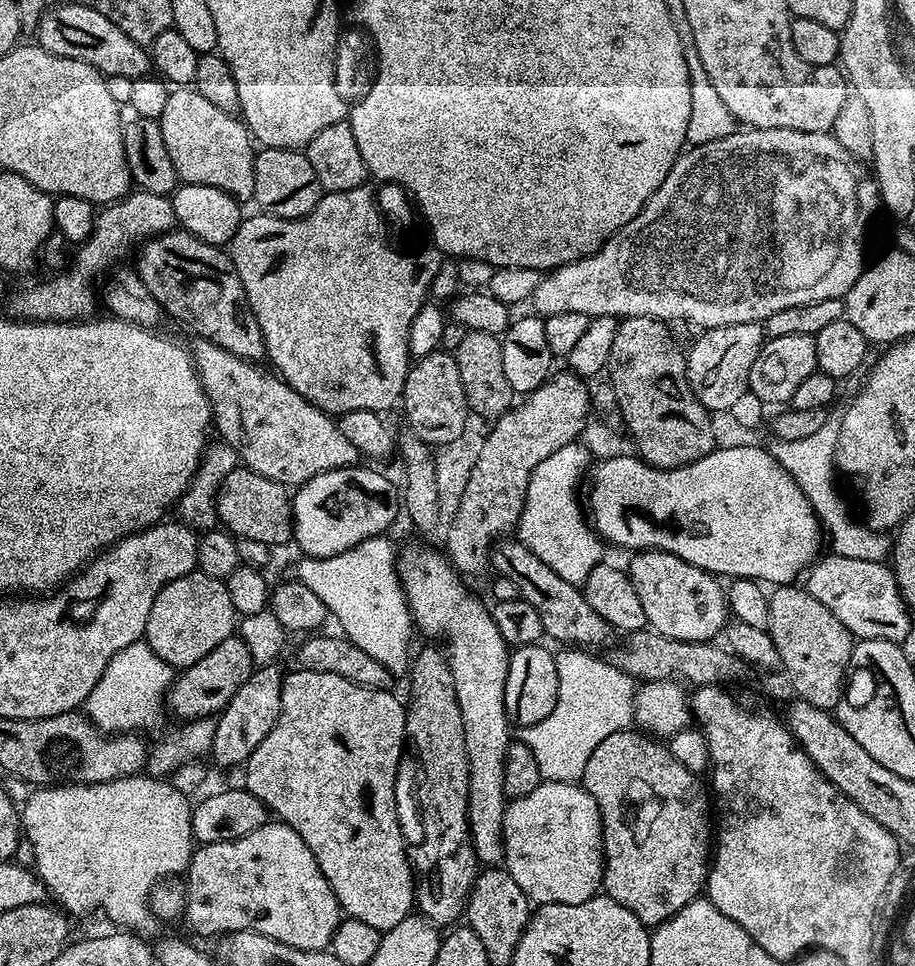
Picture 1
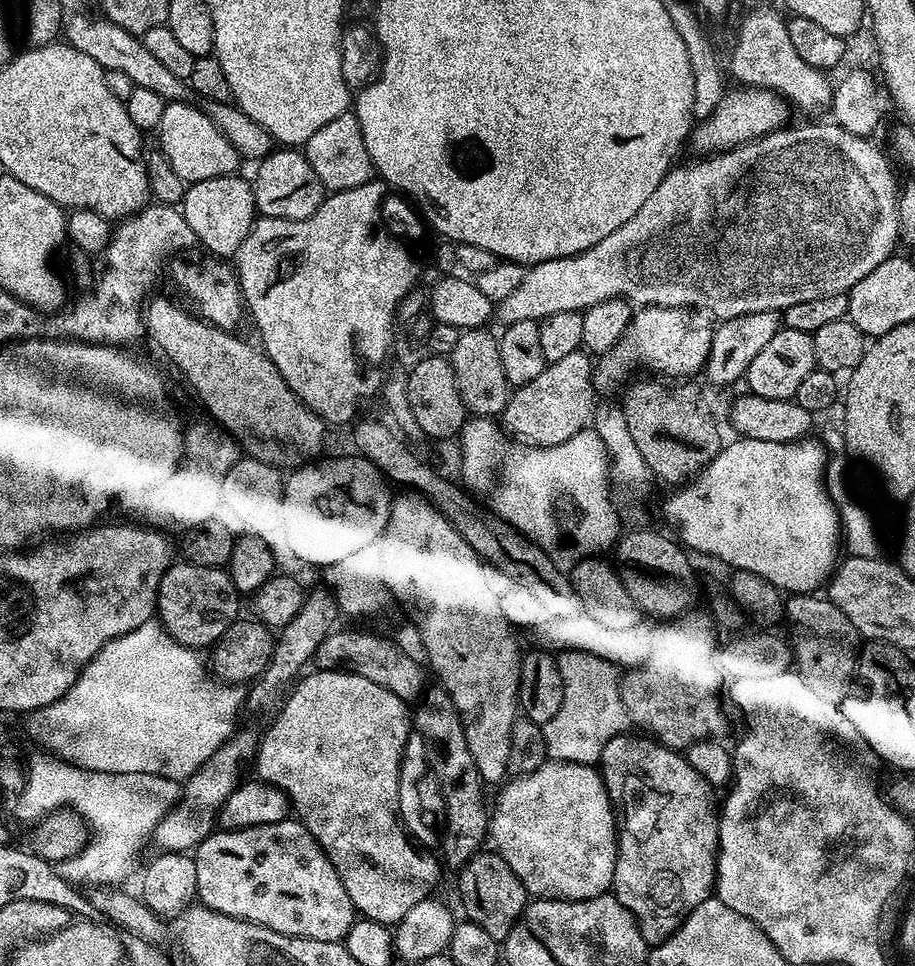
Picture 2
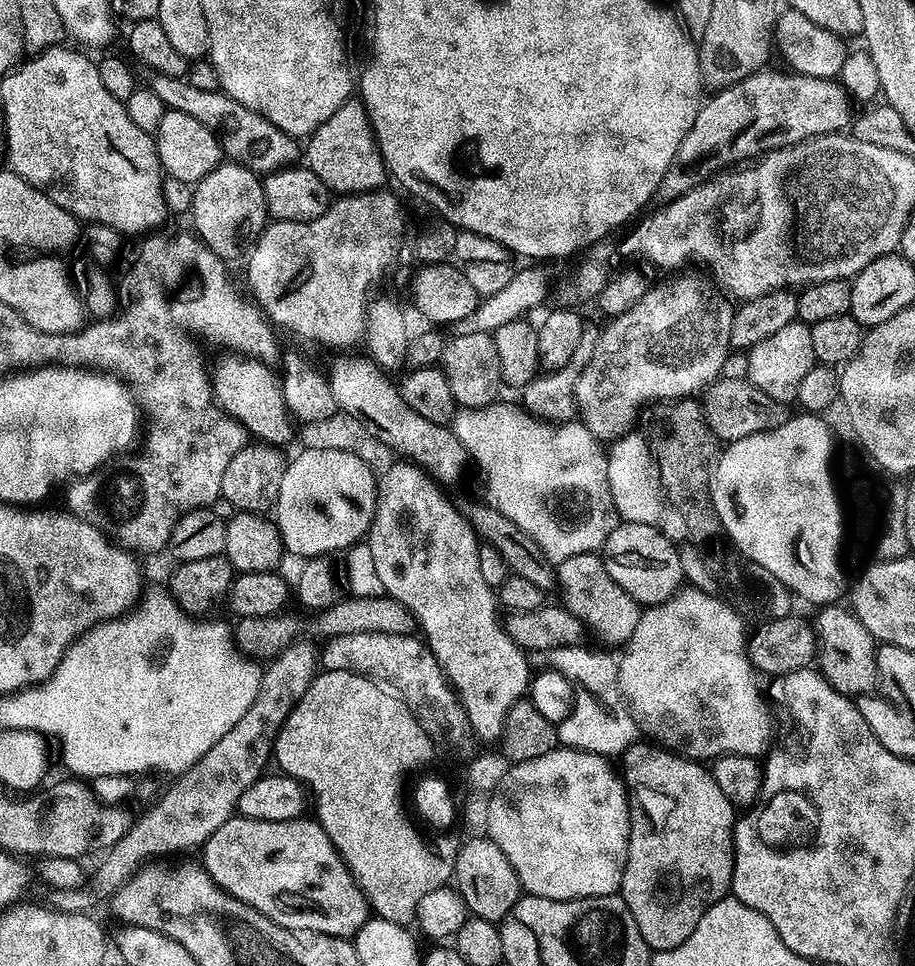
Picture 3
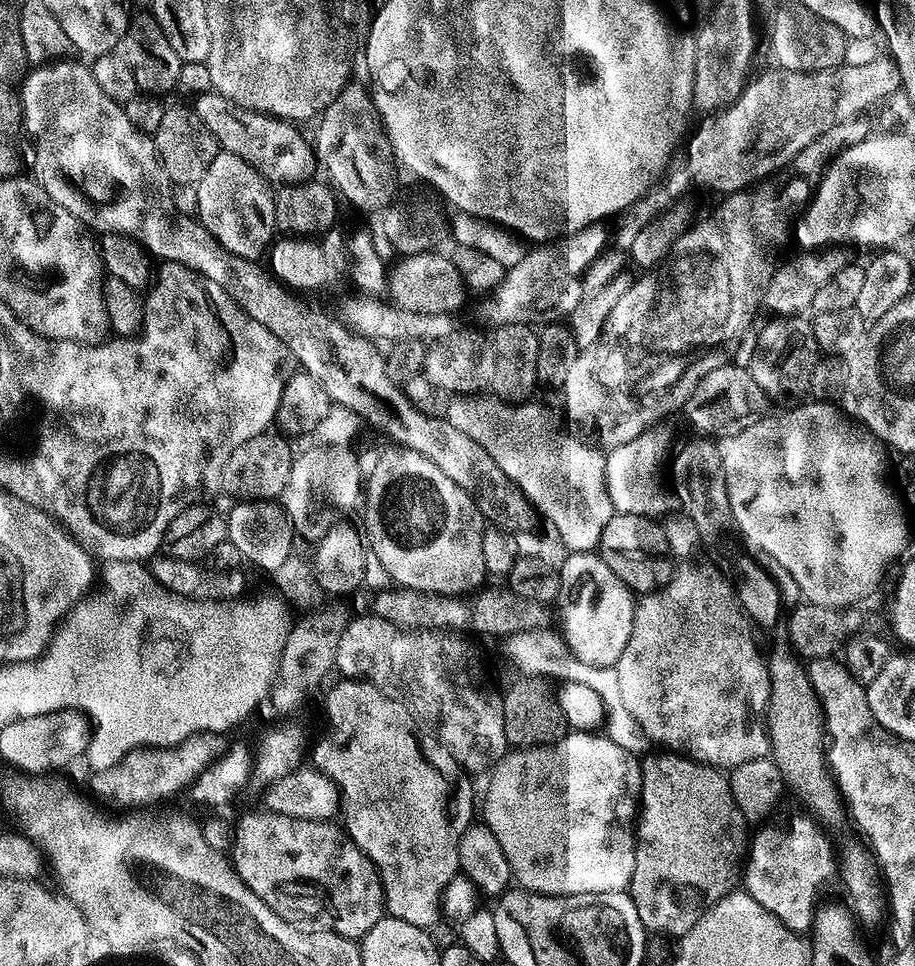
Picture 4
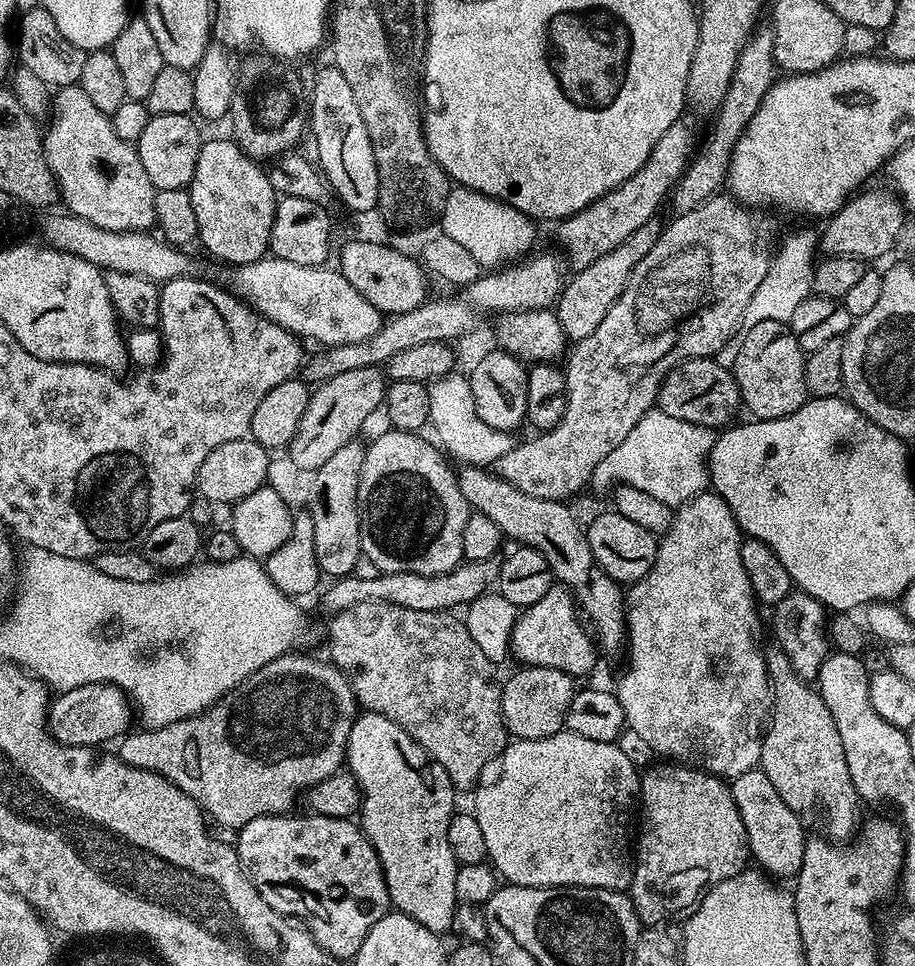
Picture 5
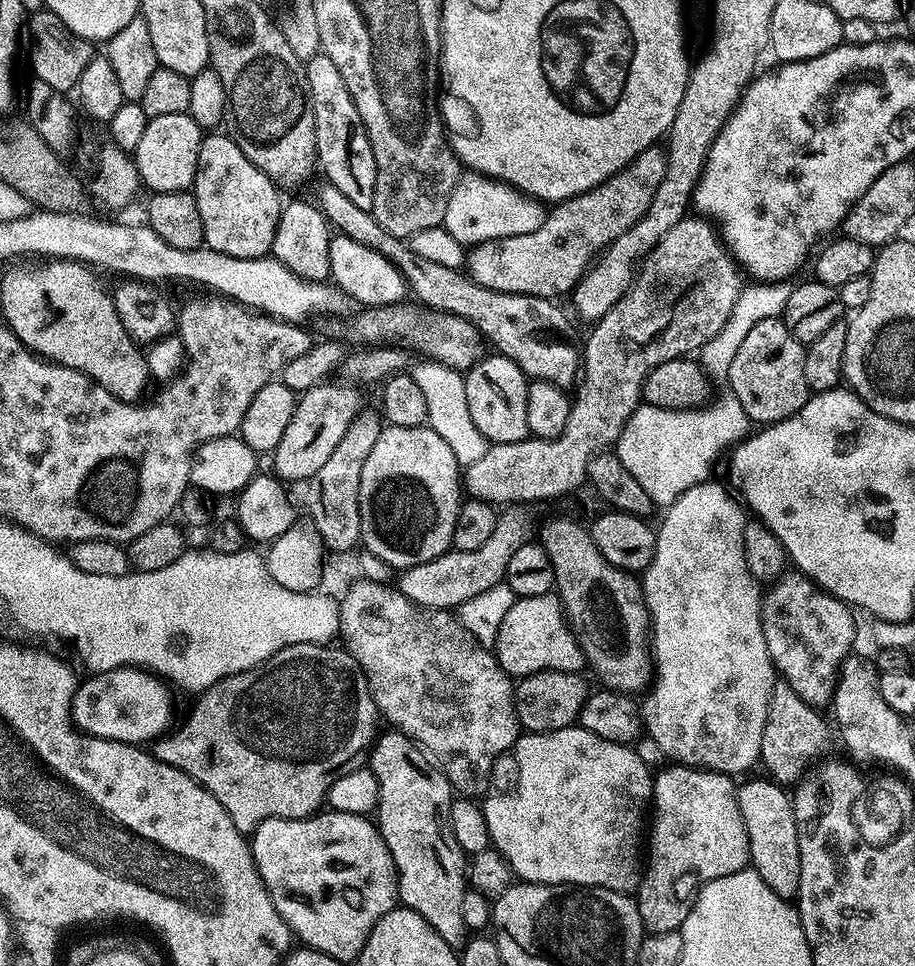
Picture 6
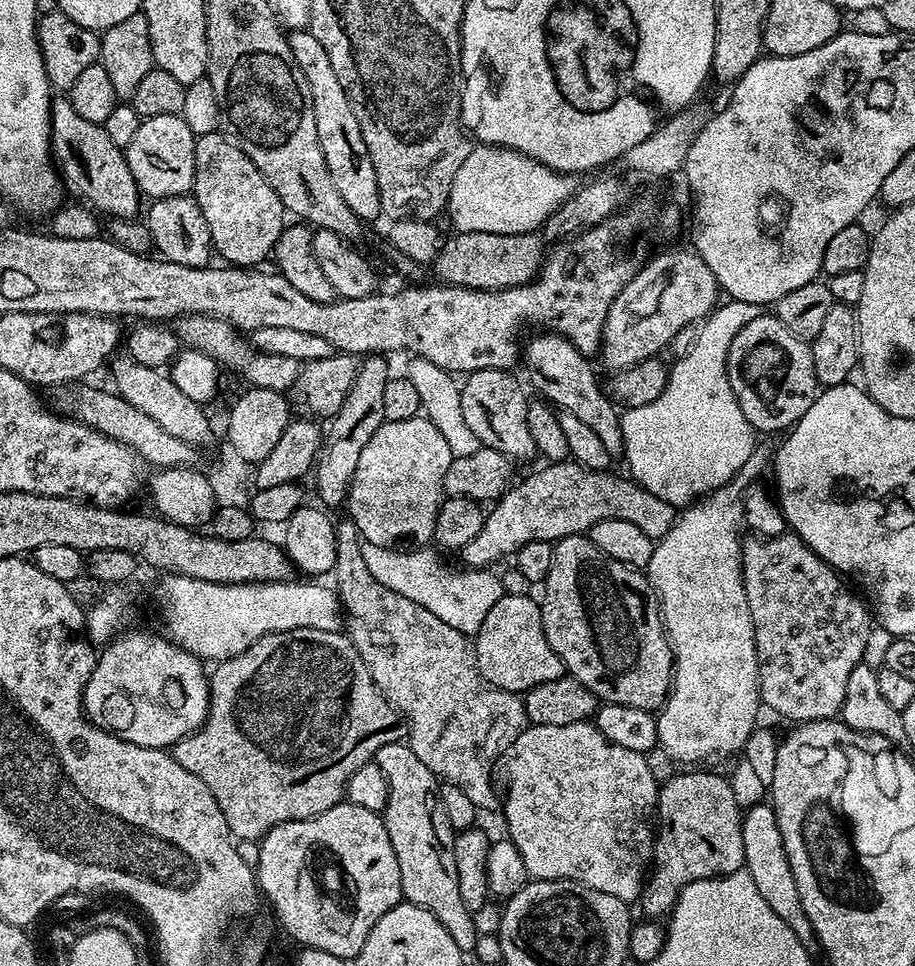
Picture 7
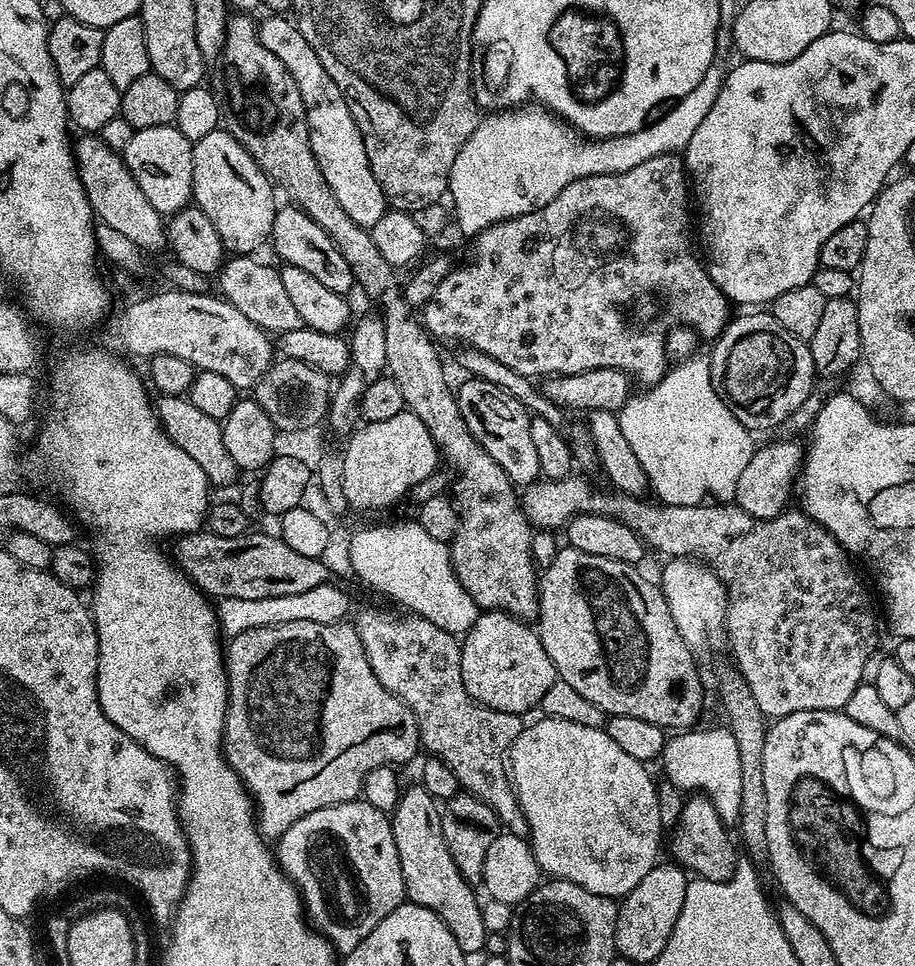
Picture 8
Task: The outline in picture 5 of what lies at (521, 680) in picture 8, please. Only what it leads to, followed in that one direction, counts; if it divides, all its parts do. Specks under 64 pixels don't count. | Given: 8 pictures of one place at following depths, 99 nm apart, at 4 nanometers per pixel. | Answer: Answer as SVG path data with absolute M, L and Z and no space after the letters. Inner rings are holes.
M554 586L546 590L538 602L517 615L516 624L512 627L511 655L517 656L524 666L550 666L574 678L586 675L596 664L598 649L577 612L576 602L567 588Z

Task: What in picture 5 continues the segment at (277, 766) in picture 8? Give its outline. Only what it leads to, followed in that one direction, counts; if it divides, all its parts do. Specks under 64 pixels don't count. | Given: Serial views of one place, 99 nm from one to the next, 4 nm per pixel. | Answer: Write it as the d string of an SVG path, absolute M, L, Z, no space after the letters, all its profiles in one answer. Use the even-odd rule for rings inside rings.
M289 651L283 656L266 662L266 666L262 666L257 672L250 674L250 678L246 678L237 688L221 696L206 711L190 718L182 718L178 722L170 722L161 728L151 729L147 733L148 744L144 744L143 734L145 735L145 733L143 731L140 731L141 733L135 732L135 730L129 731L119 741L119 744L121 743L120 749L118 749L120 759L125 760L130 766L138 766L142 770L157 772L162 778L174 782L174 786L178 786L190 798L194 798L194 802L199 804L211 819L213 816L224 828L238 830L242 826L246 826L246 822L254 822L254 818L291 813L295 809L292 807L296 804L296 795L299 792L300 795L307 793L309 788L313 788L318 782L330 778L335 772L339 772L345 767L350 730L358 715L358 705L356 703L356 695L352 689L352 681L335 664L327 659L324 659L324 661L319 660L316 656L303 656L302 653L296 651Z

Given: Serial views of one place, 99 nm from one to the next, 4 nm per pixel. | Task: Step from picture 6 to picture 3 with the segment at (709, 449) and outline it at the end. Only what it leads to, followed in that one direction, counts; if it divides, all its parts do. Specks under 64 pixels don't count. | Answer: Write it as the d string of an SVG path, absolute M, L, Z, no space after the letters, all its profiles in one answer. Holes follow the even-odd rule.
M643 435L621 436L607 449L608 481L610 494L614 498L616 515L624 522L642 522L646 526L660 528L666 512L664 487L660 484L660 472L647 439Z

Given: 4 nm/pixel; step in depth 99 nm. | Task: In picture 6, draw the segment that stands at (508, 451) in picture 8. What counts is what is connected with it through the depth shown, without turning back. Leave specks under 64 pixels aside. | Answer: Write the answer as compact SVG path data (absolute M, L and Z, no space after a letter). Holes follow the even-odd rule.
M499 354L485 355L472 368L467 369L464 376L466 406L470 406L470 418L474 418L474 426L478 426L478 430L492 444L529 439L530 433L526 426L529 383L529 377L525 376L519 366Z

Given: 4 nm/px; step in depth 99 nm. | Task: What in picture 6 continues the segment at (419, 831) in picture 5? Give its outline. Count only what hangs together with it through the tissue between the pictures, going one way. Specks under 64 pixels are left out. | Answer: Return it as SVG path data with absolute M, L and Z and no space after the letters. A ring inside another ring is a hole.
M388 730L373 743L370 749L370 767L374 778L378 778L380 803L378 805L378 827L390 854L394 858L396 880L400 884L399 903L414 910L446 942L446 946L461 949L470 938L470 929L462 922L462 894L466 890L466 856L448 825L448 811L454 799L448 779L435 770L423 772L412 761L418 749L408 737L398 731Z

